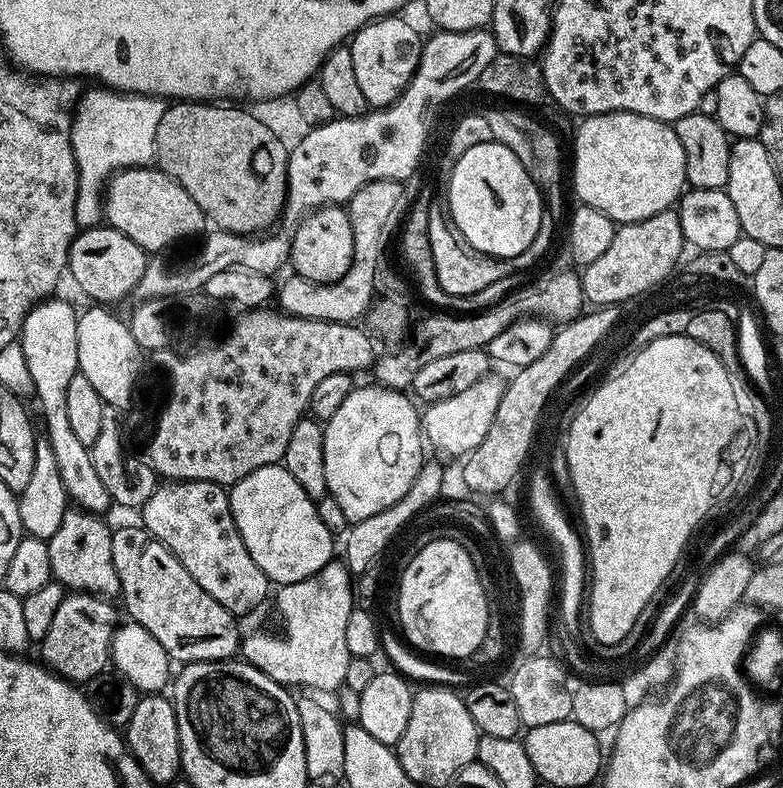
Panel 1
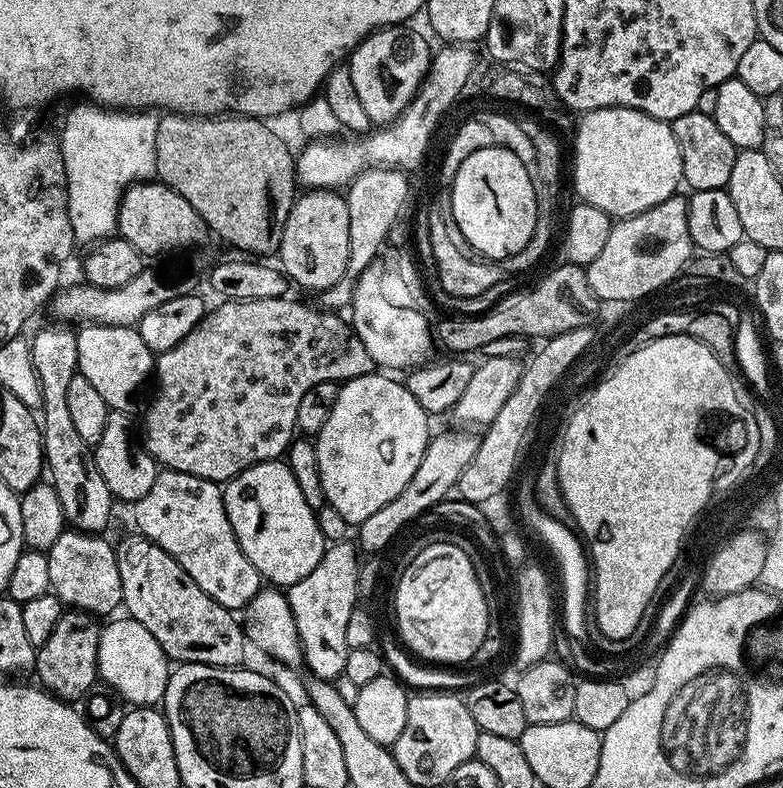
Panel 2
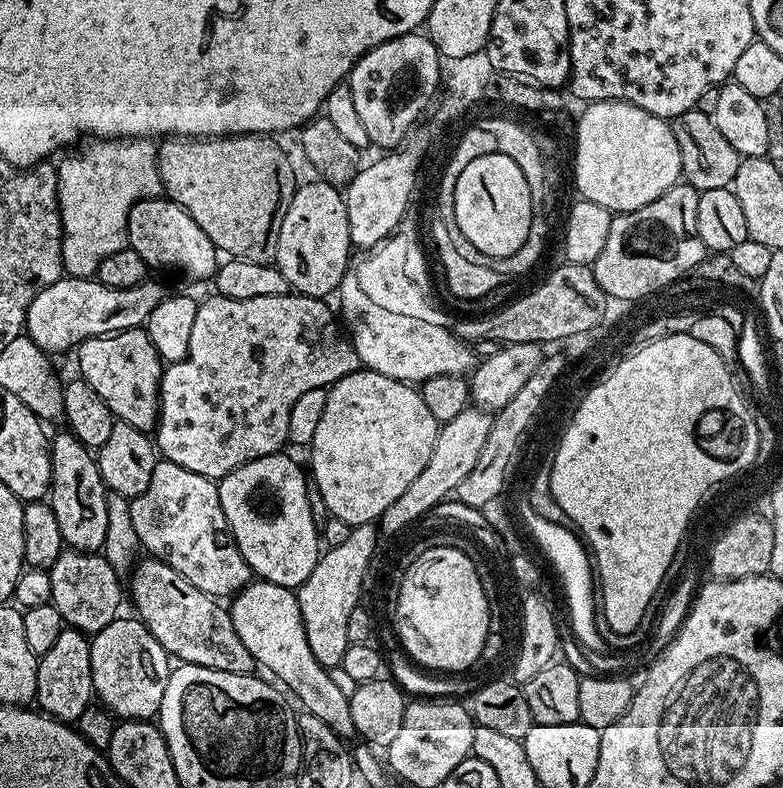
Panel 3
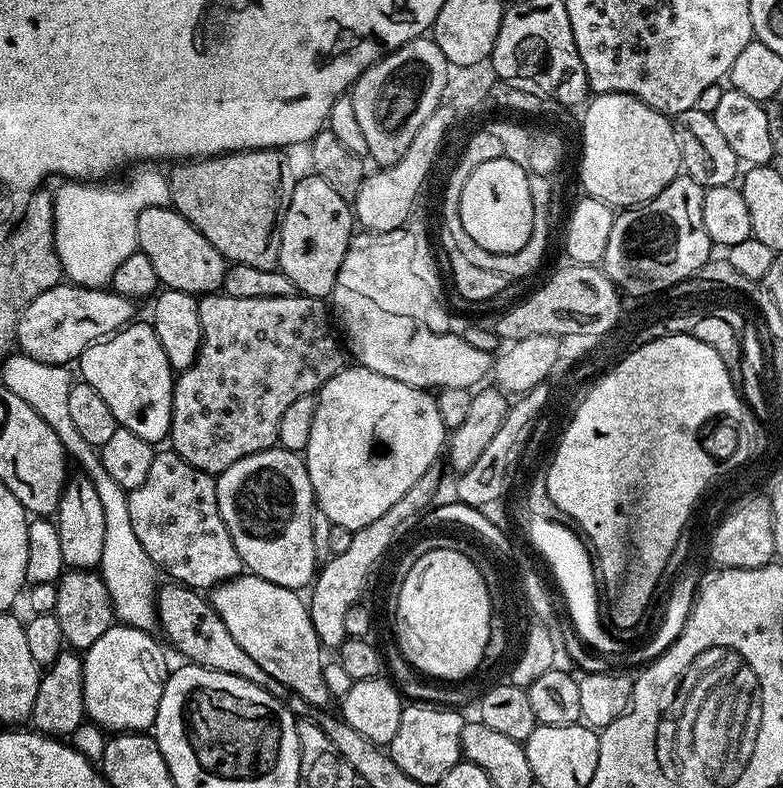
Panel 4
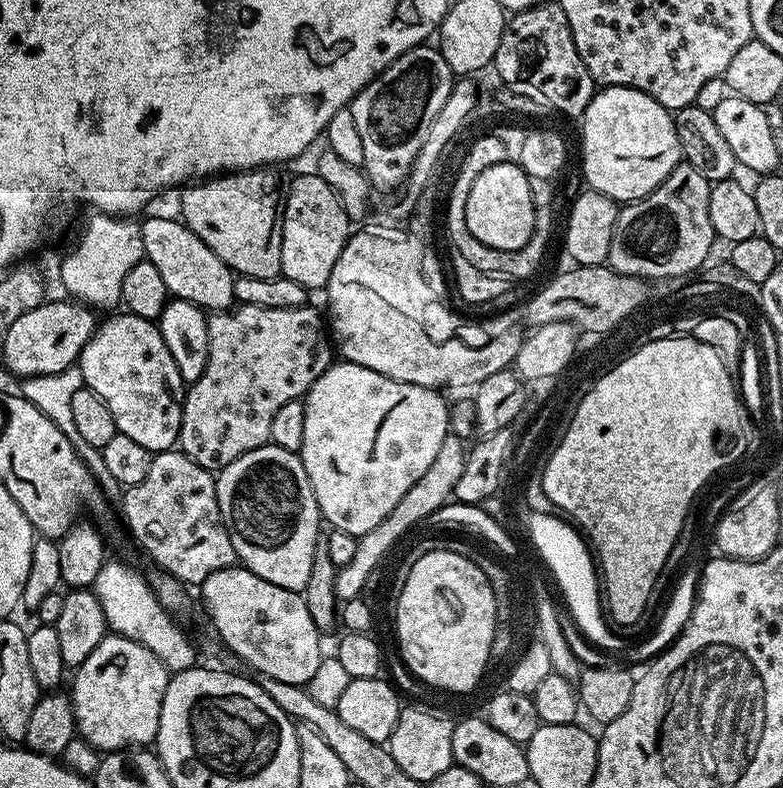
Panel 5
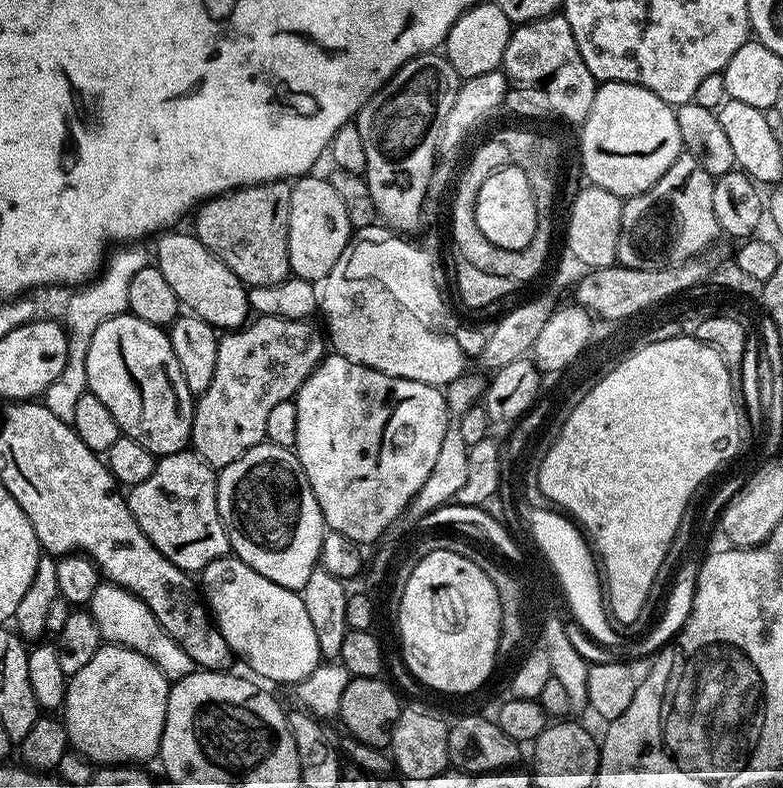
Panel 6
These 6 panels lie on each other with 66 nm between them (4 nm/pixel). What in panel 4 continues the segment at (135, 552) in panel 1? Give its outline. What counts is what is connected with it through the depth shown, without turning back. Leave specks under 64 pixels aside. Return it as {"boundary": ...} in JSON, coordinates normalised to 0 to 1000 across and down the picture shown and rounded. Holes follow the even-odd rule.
{"boundary":[[[215,739],[209,747],[201,750],[197,756],[201,772],[201,791],[208,797],[213,810],[221,820],[244,841],[257,848],[276,849],[280,853],[296,854],[300,858],[314,860],[326,869],[335,871],[346,883],[361,885],[364,873],[360,865],[345,860],[336,850],[295,808],[282,782],[261,761],[254,750],[246,749],[229,739]]]}

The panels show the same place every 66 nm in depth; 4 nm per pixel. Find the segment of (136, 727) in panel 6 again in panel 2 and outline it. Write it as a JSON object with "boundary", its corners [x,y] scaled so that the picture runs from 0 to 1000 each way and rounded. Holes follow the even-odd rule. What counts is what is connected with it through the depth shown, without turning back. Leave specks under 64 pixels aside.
{"boundary":[[[143,784],[128,798],[123,850],[129,864],[169,896],[199,896],[209,887],[217,857],[217,836],[197,806],[167,784]]]}

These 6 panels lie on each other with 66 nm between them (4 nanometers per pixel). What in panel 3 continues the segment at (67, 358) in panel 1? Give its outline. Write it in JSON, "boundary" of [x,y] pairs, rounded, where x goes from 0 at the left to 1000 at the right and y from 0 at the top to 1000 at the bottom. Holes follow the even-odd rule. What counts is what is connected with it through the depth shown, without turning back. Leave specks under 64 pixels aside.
{"boundary":[[[78,546],[73,553],[65,555],[61,575],[66,577],[66,607],[64,638],[69,647],[69,657],[74,657],[74,673],[79,673],[79,683],[88,697],[98,701],[126,702],[135,688],[135,647],[138,646],[138,624],[133,608],[123,590],[123,580],[93,548]]]}

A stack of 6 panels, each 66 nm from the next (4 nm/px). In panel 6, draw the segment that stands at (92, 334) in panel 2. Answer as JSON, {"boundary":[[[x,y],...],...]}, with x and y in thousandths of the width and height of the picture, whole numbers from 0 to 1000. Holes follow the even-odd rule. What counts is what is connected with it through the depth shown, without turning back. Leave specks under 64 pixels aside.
{"boundary":[[[167,398],[147,401],[130,409],[130,414],[120,419],[120,429],[115,429],[115,444],[110,449],[110,480],[112,496],[135,514],[140,525],[146,525],[146,536],[151,536],[157,552],[181,561],[181,566],[186,566],[186,571],[202,581],[236,572],[241,567],[248,500],[238,490],[238,480],[232,480],[227,454],[222,454],[222,444],[211,418],[192,409],[181,409],[181,404]]]}

